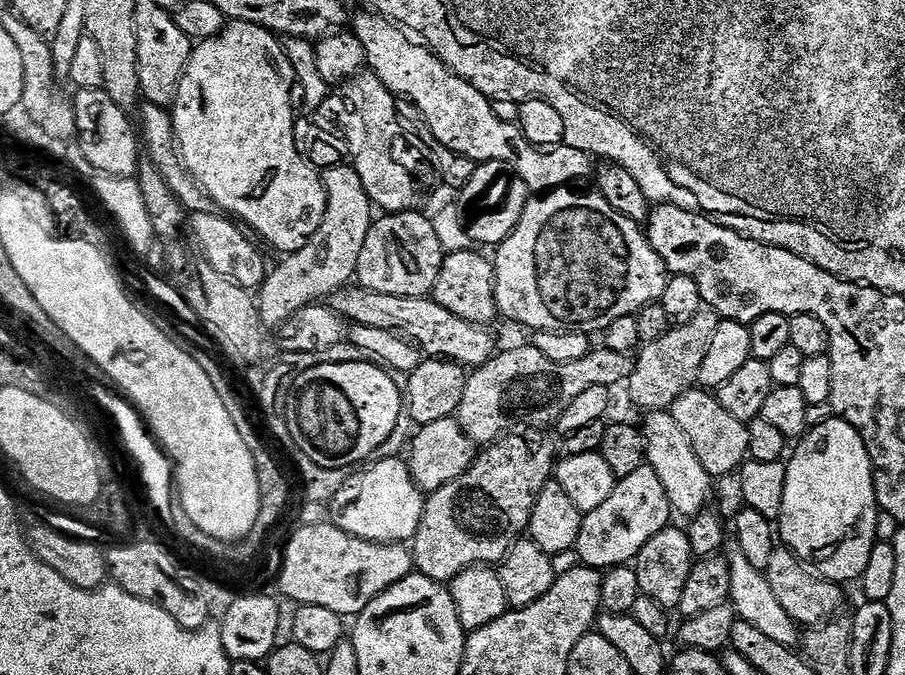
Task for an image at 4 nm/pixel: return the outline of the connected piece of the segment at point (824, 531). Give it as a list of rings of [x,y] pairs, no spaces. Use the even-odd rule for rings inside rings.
[[[831,418],[832,420],[824,420],[820,425],[809,427],[803,436],[799,437],[800,444],[791,449],[790,455],[787,457],[786,463],[786,498],[782,498],[782,514],[778,521],[778,536],[782,541],[783,547],[789,548],[794,555],[799,556],[801,560],[814,566],[815,571],[819,572],[826,580],[835,580],[837,582],[845,582],[844,580],[859,581],[862,570],[866,570],[866,562],[870,559],[870,550],[878,543],[876,538],[876,518],[878,515],[878,505],[876,503],[876,487],[872,481],[872,463],[868,457],[866,446],[860,437],[860,431],[854,426],[850,426],[850,422],[839,418]]]

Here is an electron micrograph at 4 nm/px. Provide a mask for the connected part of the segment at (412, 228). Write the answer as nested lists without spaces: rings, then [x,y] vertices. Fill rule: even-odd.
[[[420,210],[389,212],[373,219],[362,254],[358,254],[354,280],[359,287],[378,290],[378,294],[398,294],[406,298],[428,296],[438,282],[438,270],[442,270],[445,255],[428,216],[424,217]]]

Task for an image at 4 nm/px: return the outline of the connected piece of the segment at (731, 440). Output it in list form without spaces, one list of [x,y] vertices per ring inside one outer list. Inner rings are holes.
[[[688,389],[672,404],[670,409],[678,426],[690,439],[694,454],[702,463],[709,476],[719,478],[730,472],[735,473],[747,459],[749,448],[749,432],[747,425],[740,419],[727,413],[716,400],[715,395],[705,389]]]

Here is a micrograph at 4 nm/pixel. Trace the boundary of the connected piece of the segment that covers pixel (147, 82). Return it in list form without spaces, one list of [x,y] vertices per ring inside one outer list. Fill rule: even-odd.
[[[137,7],[136,33],[138,34],[138,82],[141,97],[159,108],[171,109],[178,98],[178,86],[192,56],[193,40],[178,30],[176,17],[165,8]]]

